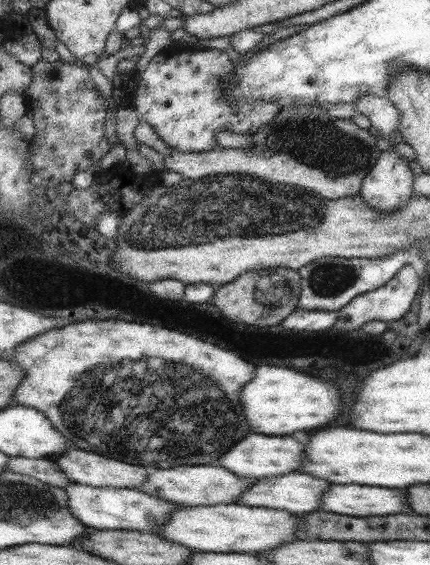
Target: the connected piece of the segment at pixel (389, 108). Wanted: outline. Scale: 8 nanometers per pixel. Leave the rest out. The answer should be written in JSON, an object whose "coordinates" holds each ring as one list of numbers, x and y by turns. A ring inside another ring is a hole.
{"coordinates":[[357,96,354,110,359,110,370,126,373,126,384,139,397,138,397,124,399,124,399,111,386,96]]}

